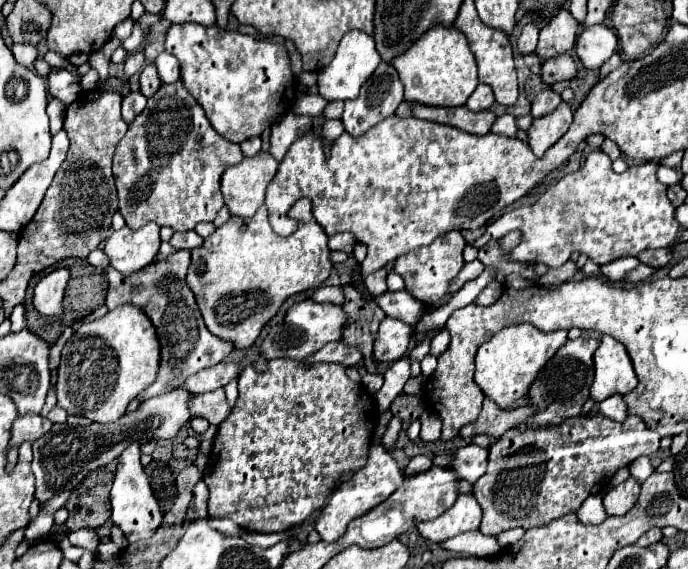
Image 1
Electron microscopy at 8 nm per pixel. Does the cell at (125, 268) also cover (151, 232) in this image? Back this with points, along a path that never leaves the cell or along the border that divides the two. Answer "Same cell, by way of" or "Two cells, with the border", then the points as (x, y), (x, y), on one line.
Same cell, by way of (143, 252)

